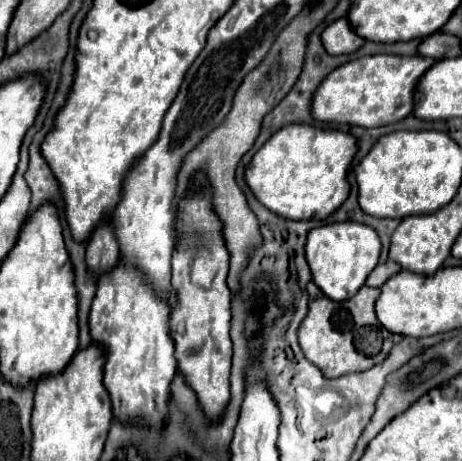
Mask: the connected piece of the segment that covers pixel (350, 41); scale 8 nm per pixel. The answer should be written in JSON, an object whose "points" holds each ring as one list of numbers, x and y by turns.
{"points":[[339,18,339,20,331,22,323,30,321,40,323,40,323,48,327,48,327,52,331,52,333,56,337,56,337,54,351,54,351,52,355,52,357,48,361,48,365,44,365,40,359,38,349,28,347,18]]}

